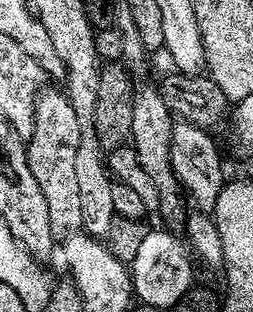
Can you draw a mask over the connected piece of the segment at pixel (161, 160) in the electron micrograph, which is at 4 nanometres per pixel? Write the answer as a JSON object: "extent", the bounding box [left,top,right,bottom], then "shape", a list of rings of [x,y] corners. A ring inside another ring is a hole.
{"extent":[128,86,184,224],"shape":[[[157,86],[140,88],[134,95],[134,104],[131,107],[129,104],[128,113],[132,117],[128,139],[140,161],[140,165],[144,169],[144,173],[148,173],[148,177],[152,177],[152,181],[156,185],[157,210],[162,211],[163,217],[168,222],[181,224],[184,219],[184,210],[182,211],[184,191],[170,164],[172,116],[166,107],[166,102],[162,100],[161,90]]]}

